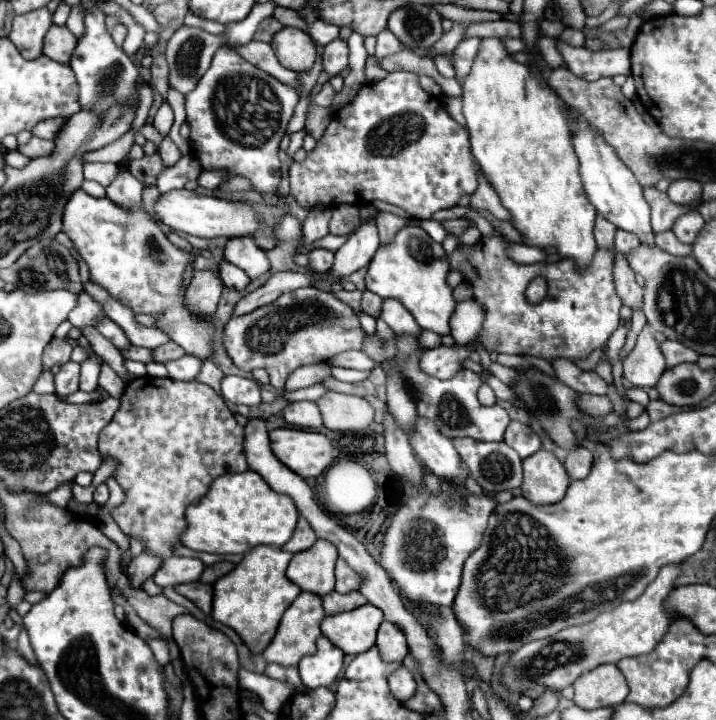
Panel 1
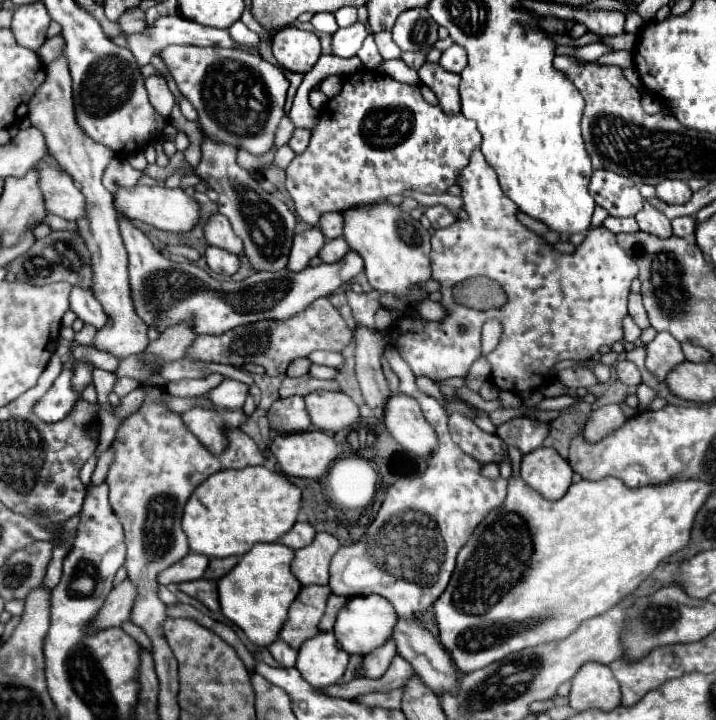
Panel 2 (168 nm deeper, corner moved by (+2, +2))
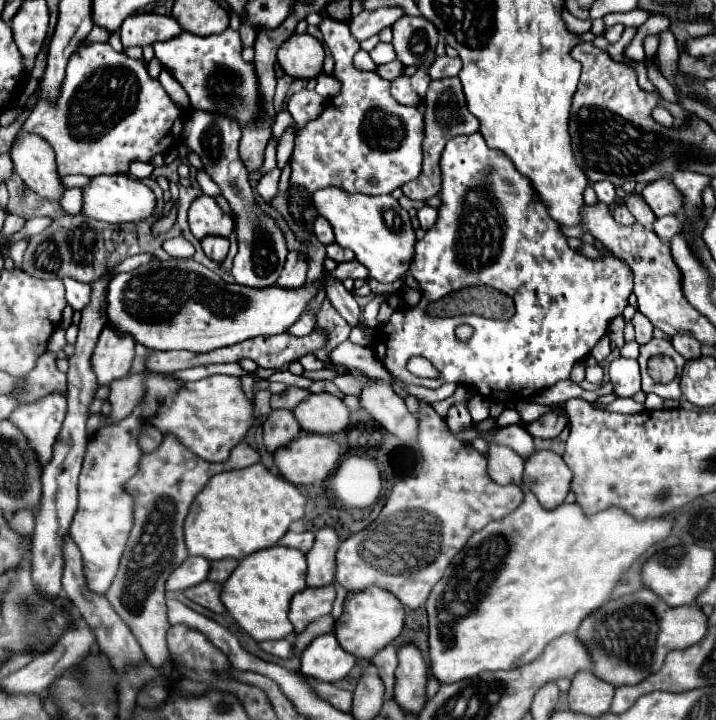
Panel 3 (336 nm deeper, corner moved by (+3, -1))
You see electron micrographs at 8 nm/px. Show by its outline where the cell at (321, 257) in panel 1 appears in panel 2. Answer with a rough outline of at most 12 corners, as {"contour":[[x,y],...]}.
{"contour":[[344,238],[328,240],[322,250],[322,262],[338,262],[348,252]]}

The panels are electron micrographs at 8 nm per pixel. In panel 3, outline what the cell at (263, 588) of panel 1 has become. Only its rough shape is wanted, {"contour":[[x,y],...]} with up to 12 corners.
{"contour":[[269,547],[239,561],[221,601],[255,639],[285,639],[305,555]]}

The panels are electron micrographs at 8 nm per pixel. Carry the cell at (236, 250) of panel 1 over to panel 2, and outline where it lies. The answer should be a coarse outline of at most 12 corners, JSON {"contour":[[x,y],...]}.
{"contour":[[222,214],[212,216],[204,234],[210,246],[240,256],[242,240]]}

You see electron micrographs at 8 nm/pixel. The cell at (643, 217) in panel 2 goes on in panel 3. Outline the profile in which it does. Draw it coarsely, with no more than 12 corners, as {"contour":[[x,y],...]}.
{"contour":[[617,187],[617,197],[641,225],[651,227],[655,215],[639,193]]}

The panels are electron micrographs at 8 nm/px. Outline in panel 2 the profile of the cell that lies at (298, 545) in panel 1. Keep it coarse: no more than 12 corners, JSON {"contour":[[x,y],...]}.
{"contour":[[296,522],[278,542],[292,550],[308,546],[316,536],[310,522]]}

